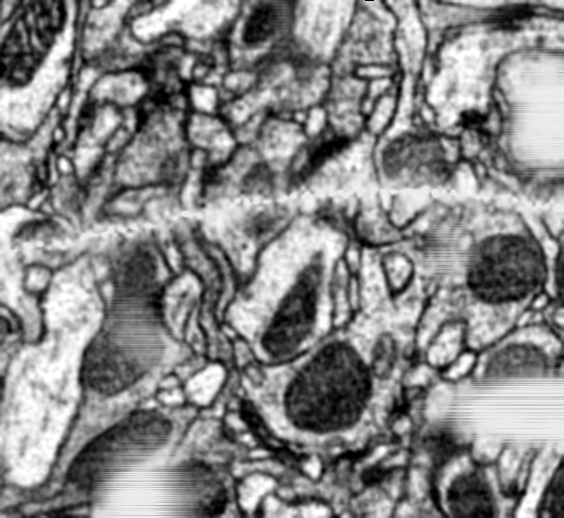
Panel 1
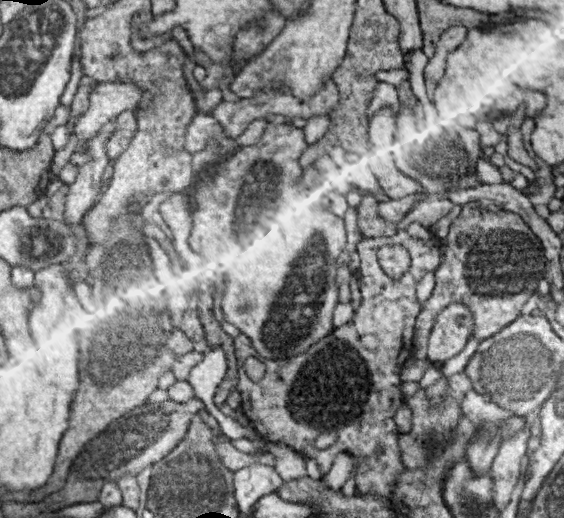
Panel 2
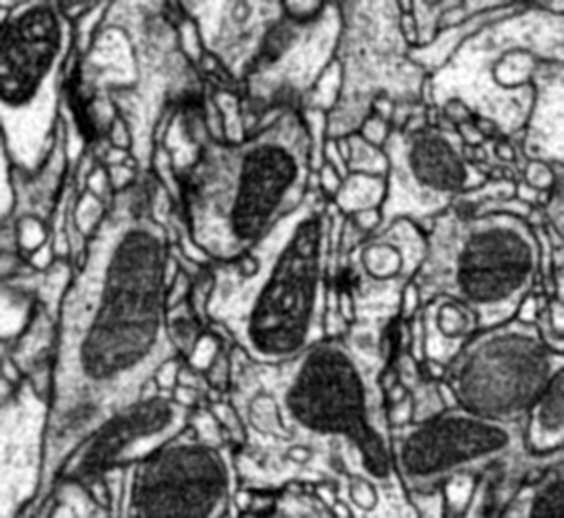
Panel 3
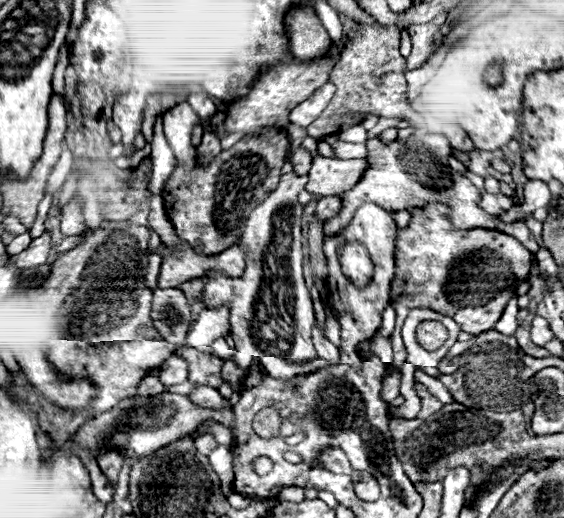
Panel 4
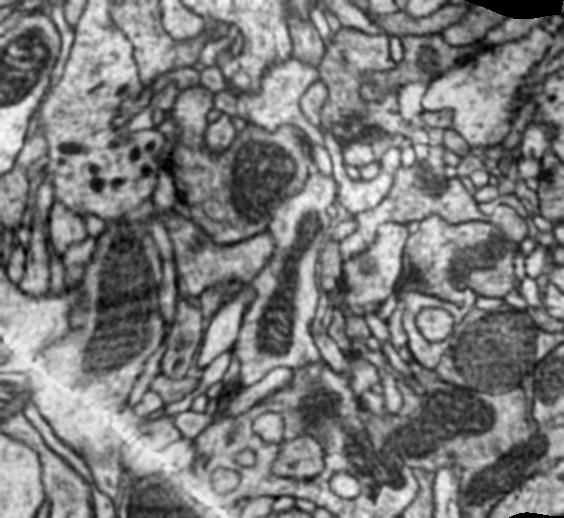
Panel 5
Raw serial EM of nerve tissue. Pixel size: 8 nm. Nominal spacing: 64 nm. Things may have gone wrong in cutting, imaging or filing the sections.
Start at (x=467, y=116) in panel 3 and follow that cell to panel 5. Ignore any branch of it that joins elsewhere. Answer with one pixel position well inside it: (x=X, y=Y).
(x=442, y=120)

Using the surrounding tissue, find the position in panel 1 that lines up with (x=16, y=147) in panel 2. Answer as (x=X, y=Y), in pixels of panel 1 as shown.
(x=15, y=143)

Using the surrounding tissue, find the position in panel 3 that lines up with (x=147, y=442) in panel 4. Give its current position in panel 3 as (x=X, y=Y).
(x=149, y=443)

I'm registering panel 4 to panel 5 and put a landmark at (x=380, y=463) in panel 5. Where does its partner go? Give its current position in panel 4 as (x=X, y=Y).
(x=397, y=463)

